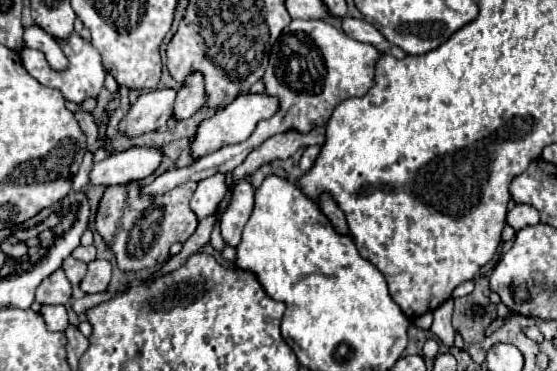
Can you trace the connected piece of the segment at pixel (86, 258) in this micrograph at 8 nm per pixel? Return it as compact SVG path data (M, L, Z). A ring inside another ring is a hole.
M78 246L74 252L72 252L72 256L76 258L76 260L82 260L82 262L92 262L94 258L96 258L96 248L94 246Z

